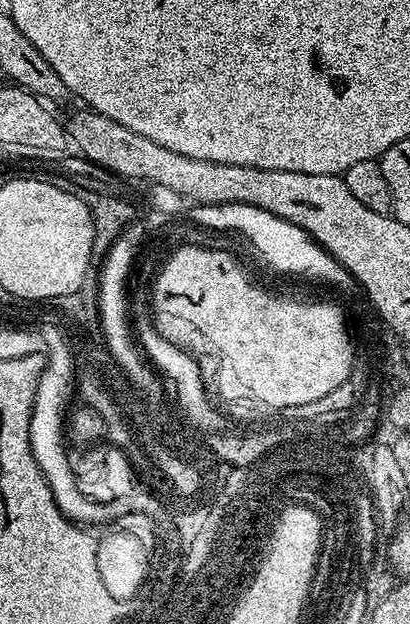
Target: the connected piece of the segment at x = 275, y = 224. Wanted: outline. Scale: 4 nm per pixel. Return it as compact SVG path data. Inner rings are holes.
M242 202L224 204L197 204L192 207L193 218L201 226L216 232L236 232L244 237L265 257L269 266L274 266L281 274L302 274L306 280L313 280L315 273L325 270L325 249L303 228L267 212L263 208L248 206Z

